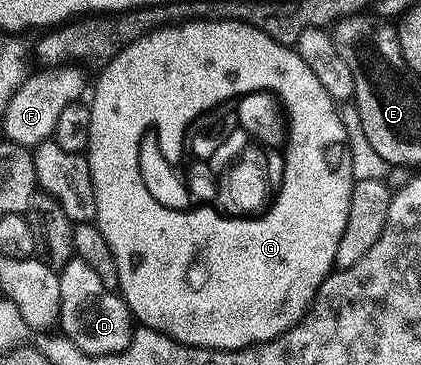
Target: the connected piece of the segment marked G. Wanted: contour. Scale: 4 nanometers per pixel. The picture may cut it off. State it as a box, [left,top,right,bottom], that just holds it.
[87,21,354,349]

